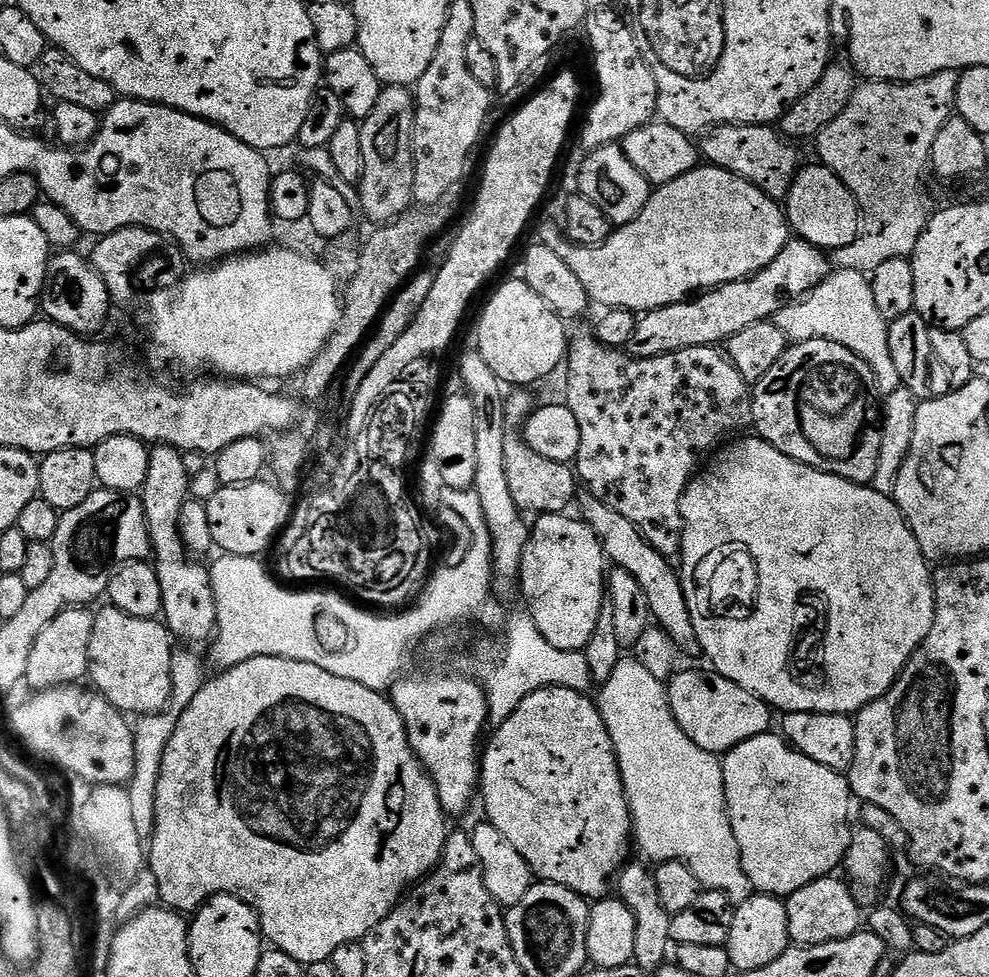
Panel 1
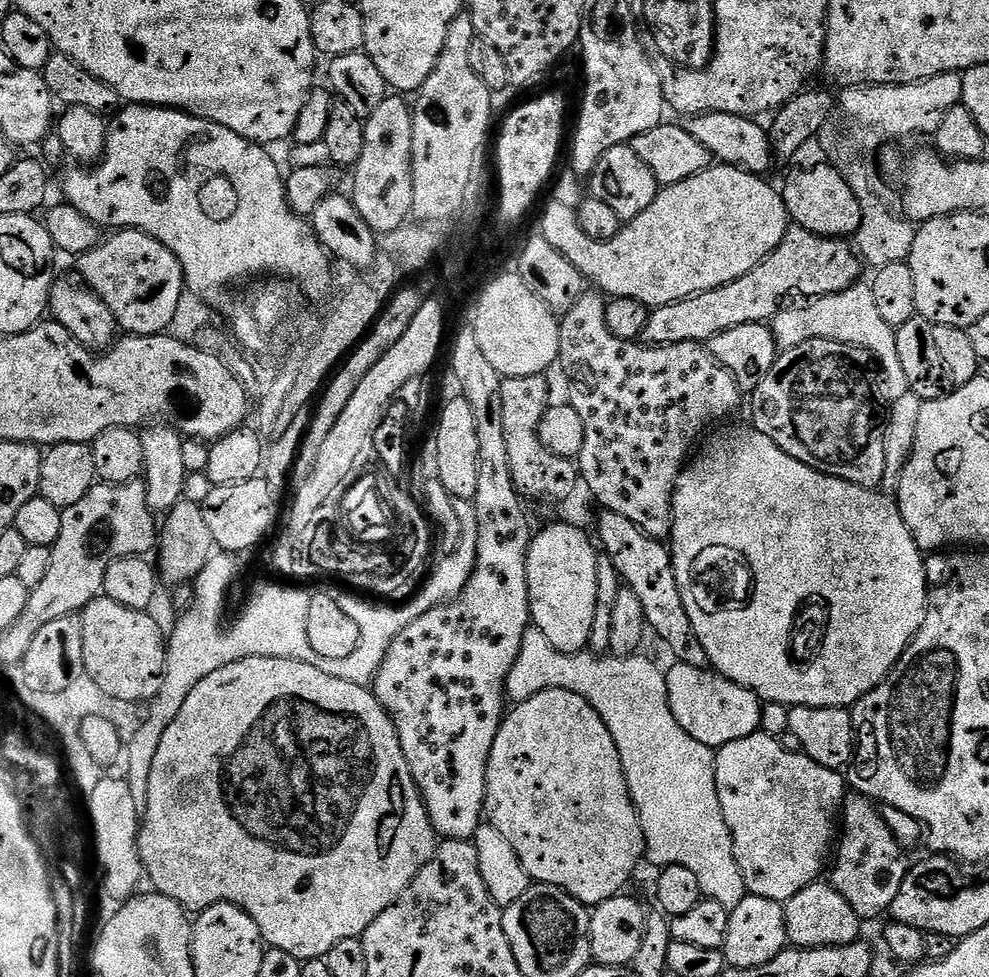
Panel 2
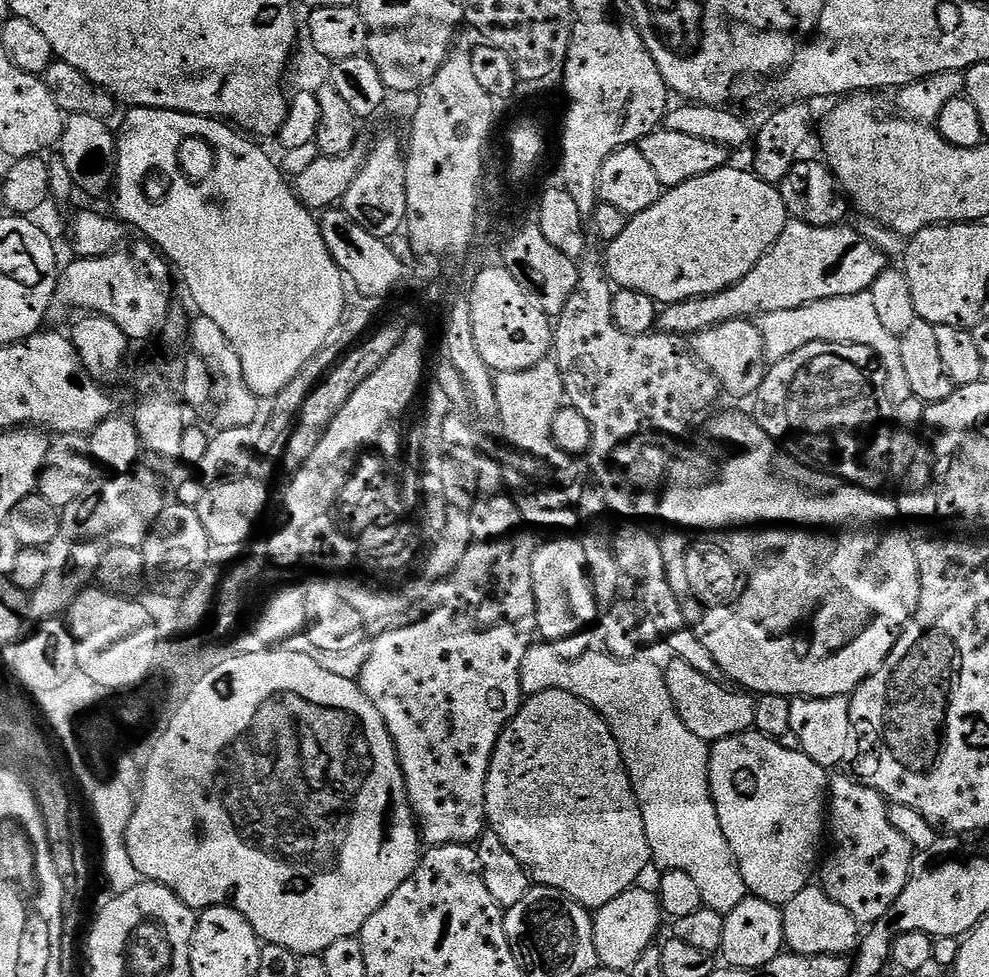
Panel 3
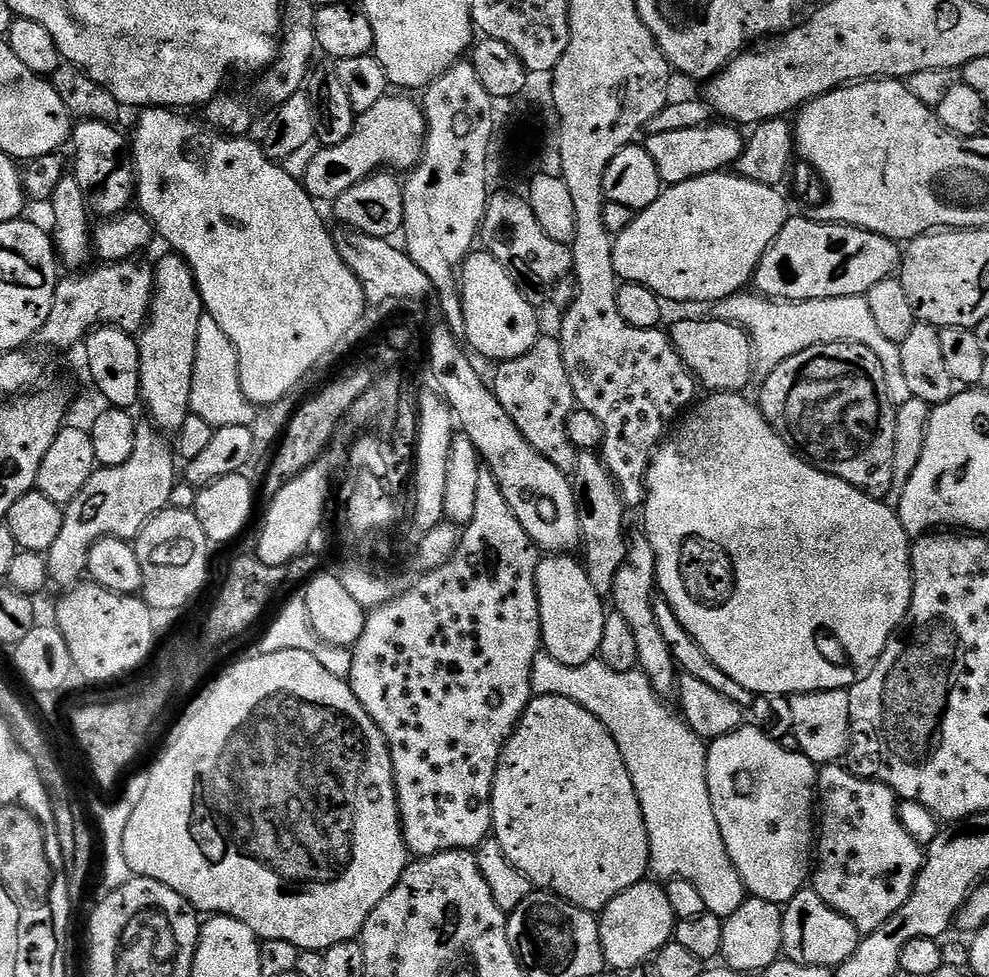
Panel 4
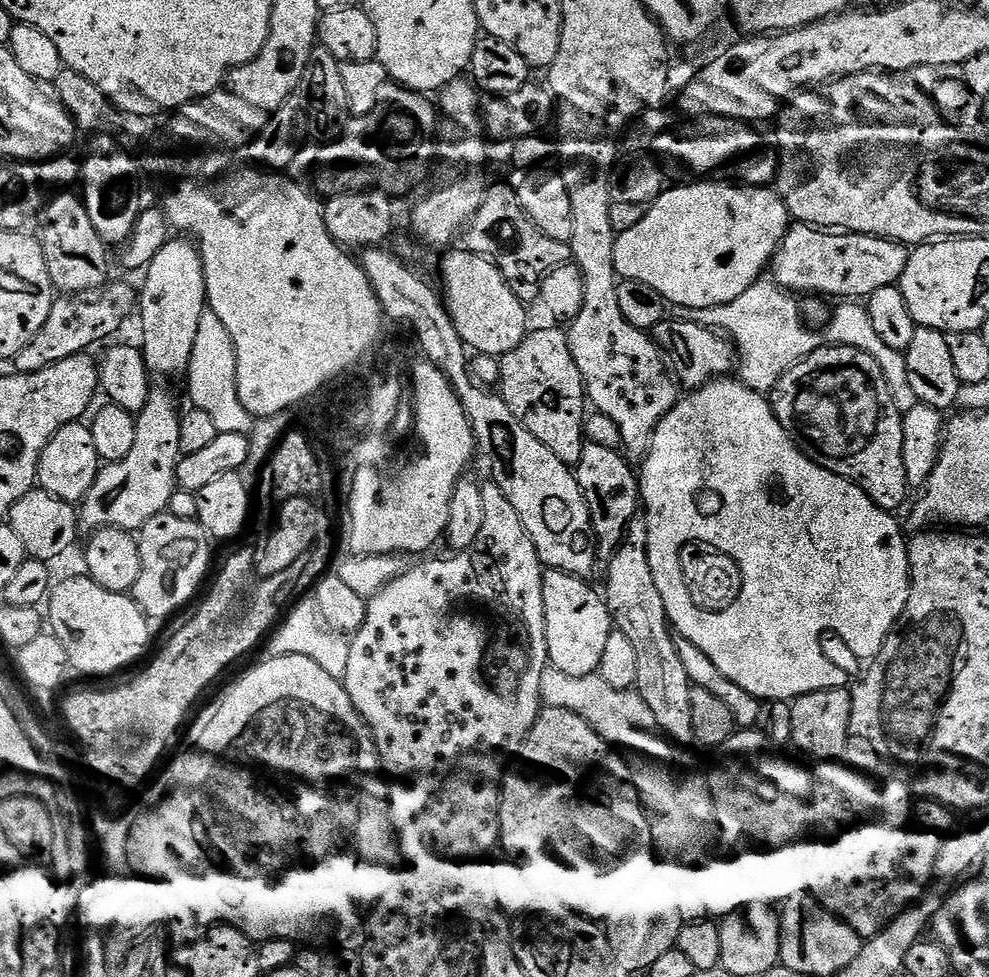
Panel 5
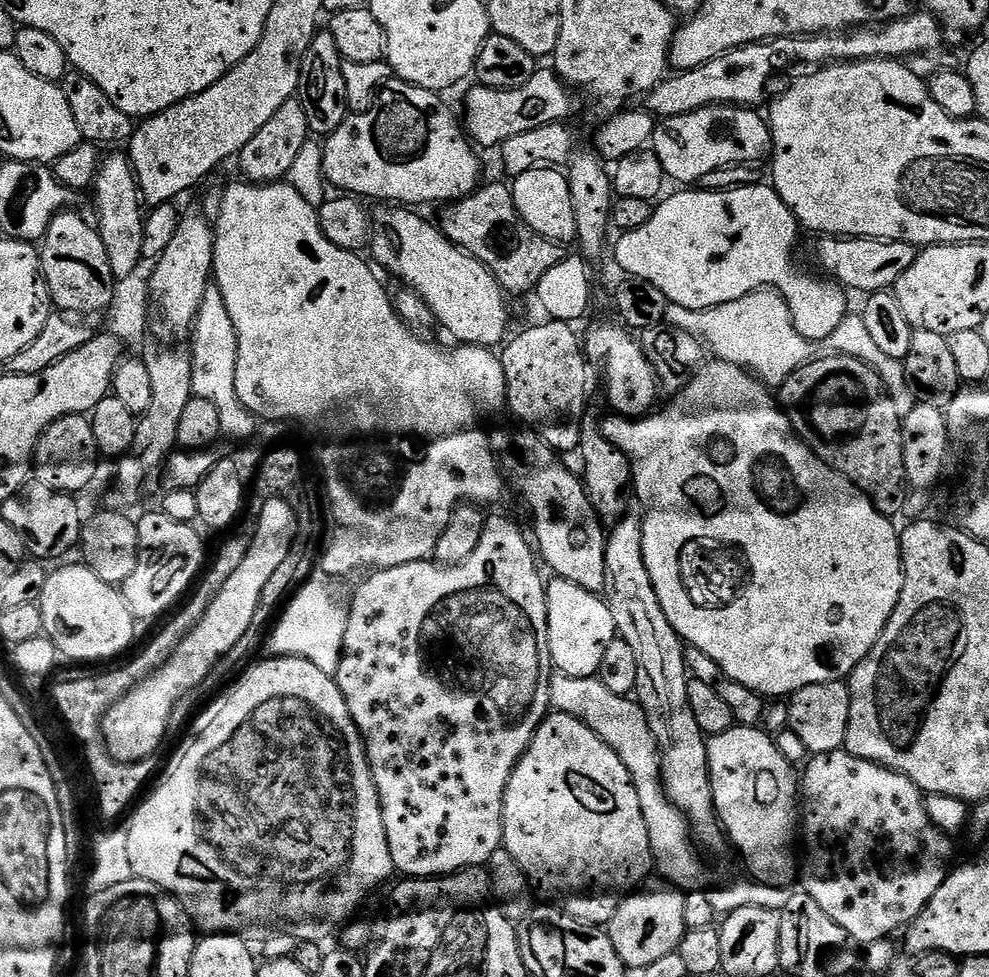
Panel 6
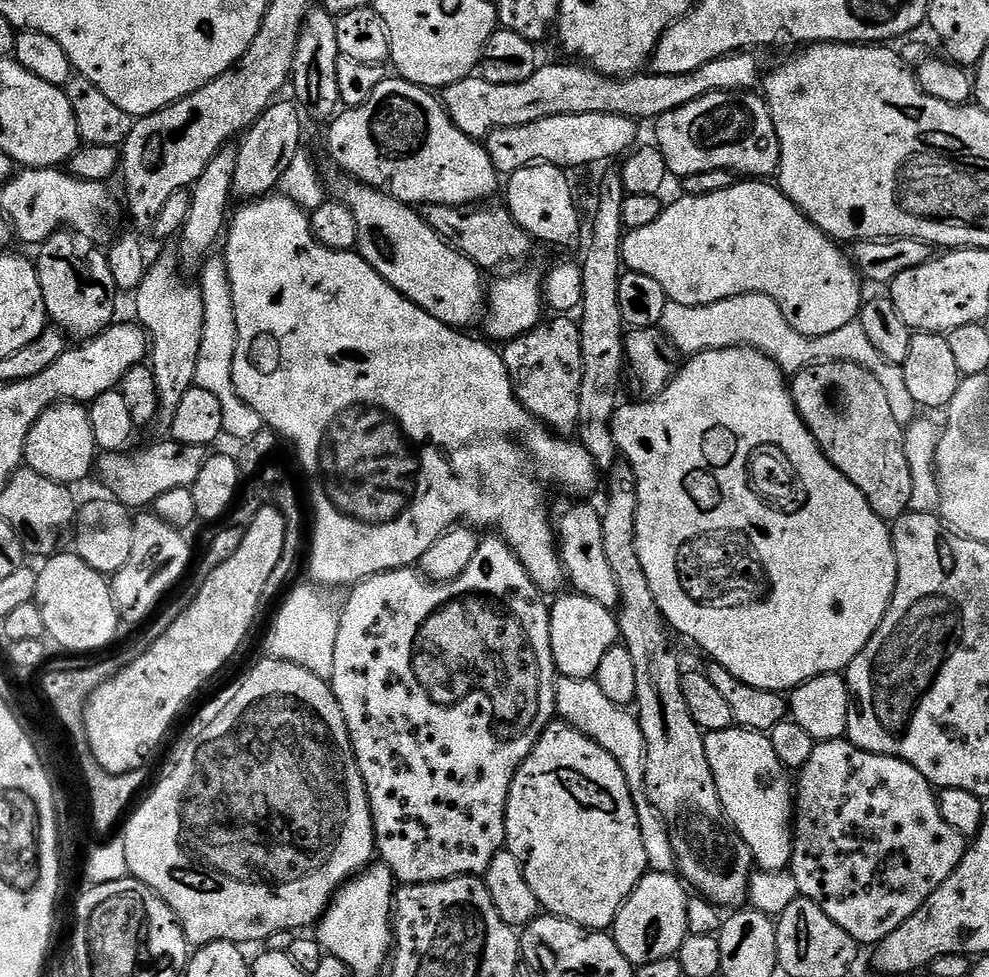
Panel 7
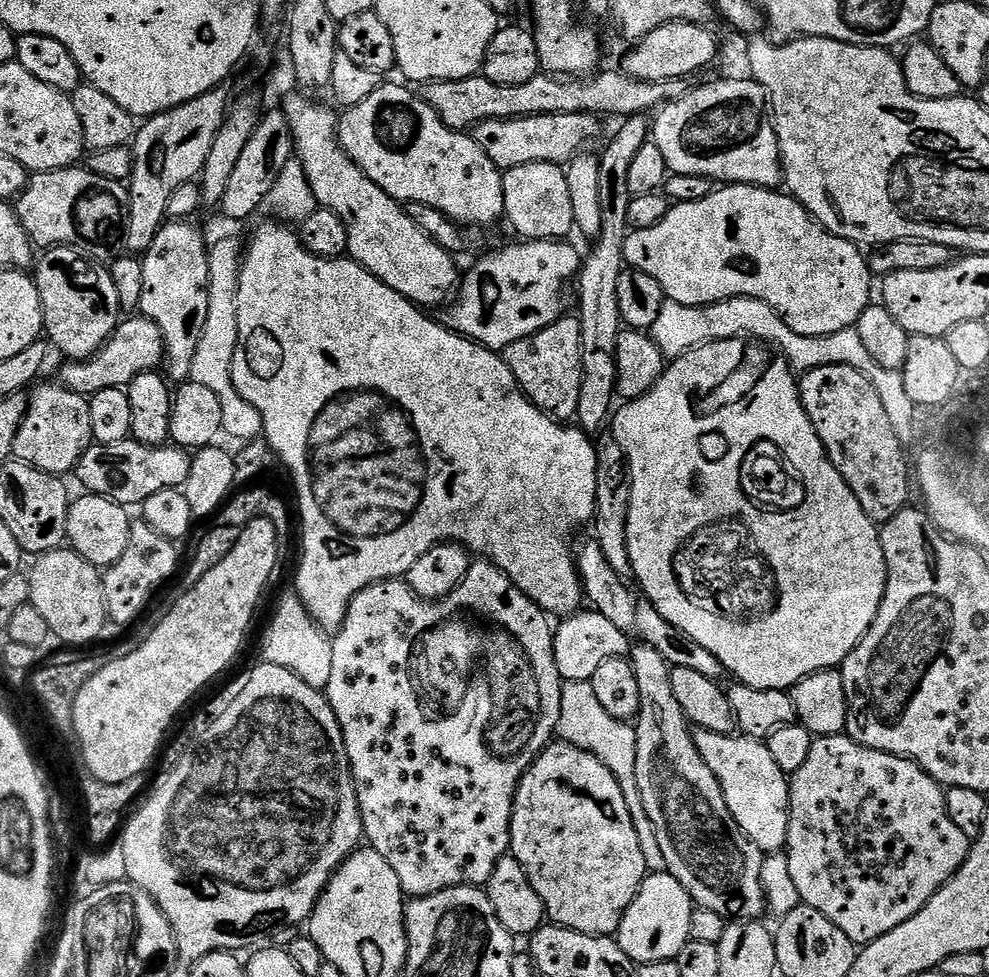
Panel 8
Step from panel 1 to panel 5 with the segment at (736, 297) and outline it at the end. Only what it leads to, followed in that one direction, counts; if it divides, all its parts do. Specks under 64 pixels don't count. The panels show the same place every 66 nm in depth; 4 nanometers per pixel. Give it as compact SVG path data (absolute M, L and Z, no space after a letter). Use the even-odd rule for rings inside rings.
M796 222L789 227L784 241L772 257L770 276L792 294L812 292L808 294L819 294L824 298L867 298L874 294L874 290L899 285L906 270L908 254L909 249L896 240L857 232L813 228L810 224Z

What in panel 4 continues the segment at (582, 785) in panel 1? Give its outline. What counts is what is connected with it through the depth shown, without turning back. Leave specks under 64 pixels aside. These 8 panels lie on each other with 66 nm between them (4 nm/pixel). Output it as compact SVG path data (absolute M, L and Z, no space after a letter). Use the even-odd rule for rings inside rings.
M533 695L532 701L526 706L522 718L516 723L516 729L512 731L511 738L504 743L504 749L500 755L500 761L494 774L494 786L492 787L492 832L495 843L502 846L506 858L533 885L540 890L551 890L559 899L567 900L585 912L599 913L618 894L622 894L630 886L641 883L645 879L644 871L650 868L648 859L648 831L642 814L642 806L638 802L638 794L634 790L634 782L626 770L626 762L618 750L612 735L582 706L570 702L570 698L561 696L537 696Z

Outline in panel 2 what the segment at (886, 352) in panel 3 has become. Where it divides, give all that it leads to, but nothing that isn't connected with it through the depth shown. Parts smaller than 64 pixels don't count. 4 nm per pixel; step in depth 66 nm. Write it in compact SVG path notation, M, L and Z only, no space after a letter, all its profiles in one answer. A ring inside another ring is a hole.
M857 282L838 294L817 296L801 304L804 304L801 308L785 307L778 315L772 317L770 327L776 339L777 349L787 350L794 346L802 346L802 342L811 340L833 340L853 344L865 348L872 355L872 359L878 362L879 371L882 373L881 401L891 405L898 402L902 394L909 392L906 373L902 370L902 361L898 359L896 329L890 327L878 315L874 294L867 283Z

